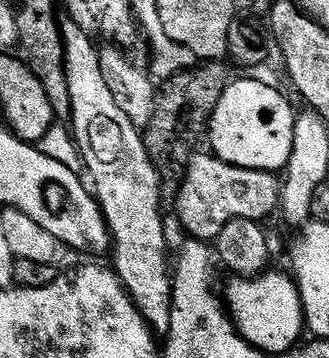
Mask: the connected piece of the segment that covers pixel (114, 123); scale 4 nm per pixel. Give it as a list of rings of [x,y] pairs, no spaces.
[[[67,20],[61,26],[63,37],[63,50],[64,50],[64,68],[67,71],[67,82],[69,88],[69,96],[71,97],[69,112],[71,112],[71,122],[69,121],[70,129],[75,135],[75,143],[79,145],[79,151],[83,157],[83,162],[87,166],[87,174],[89,178],[95,181],[93,185],[93,193],[97,199],[97,205],[103,211],[103,219],[107,222],[107,228],[111,232],[111,241],[113,243],[113,255],[115,254],[115,263],[113,269],[119,278],[123,281],[123,286],[127,290],[127,295],[135,301],[136,308],[141,312],[143,319],[147,321],[148,326],[156,335],[166,336],[169,332],[169,324],[171,323],[171,283],[173,281],[172,275],[169,273],[169,262],[167,266],[167,230],[163,227],[163,214],[159,211],[161,207],[161,183],[159,180],[159,173],[155,171],[155,166],[151,162],[149,152],[143,143],[143,134],[140,129],[135,128],[129,122],[129,117],[117,108],[117,103],[113,100],[113,95],[109,92],[109,87],[105,84],[105,79],[101,74],[101,64],[99,63],[100,51],[95,48],[92,35],[86,34],[85,31],[79,27],[76,22]]]

